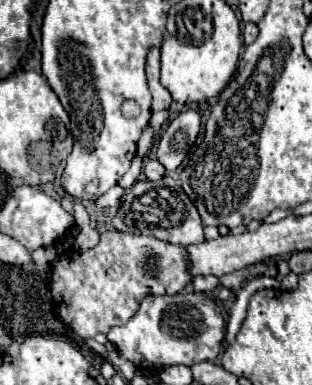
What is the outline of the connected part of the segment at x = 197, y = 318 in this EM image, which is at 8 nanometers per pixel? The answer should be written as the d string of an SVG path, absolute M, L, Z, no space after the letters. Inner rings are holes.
M174 294L174 296L146 296L140 302L138 312L124 324L114 326L108 332L108 340L116 350L134 366L192 366L202 360L216 360L224 342L224 318L212 298L206 294ZM140 358L140 360L136 360Z

